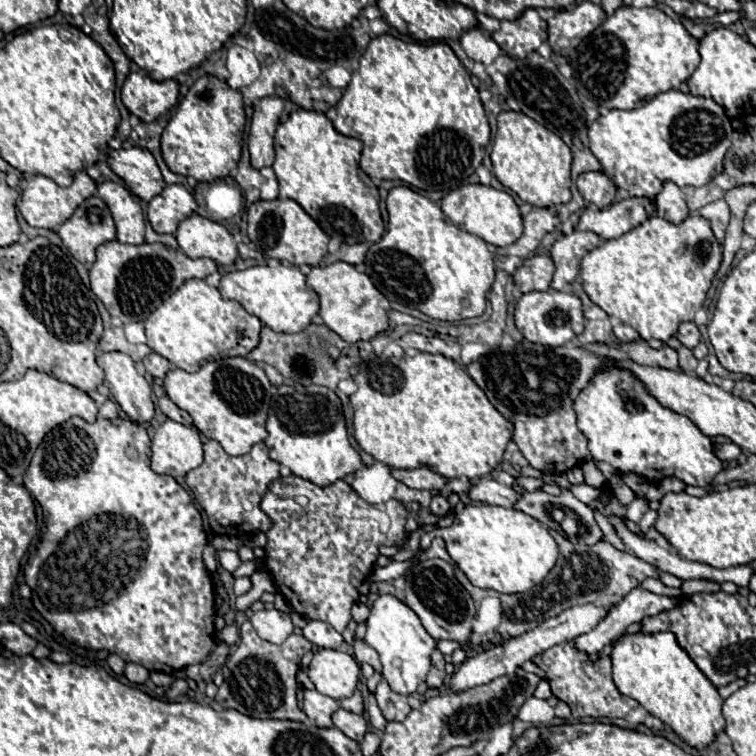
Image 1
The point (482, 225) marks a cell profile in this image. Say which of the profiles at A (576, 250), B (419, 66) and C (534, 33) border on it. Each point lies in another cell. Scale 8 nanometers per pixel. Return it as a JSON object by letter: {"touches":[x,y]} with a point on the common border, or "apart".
{"A":"apart","B":{"touches":[457,188]},"C":"apart"}

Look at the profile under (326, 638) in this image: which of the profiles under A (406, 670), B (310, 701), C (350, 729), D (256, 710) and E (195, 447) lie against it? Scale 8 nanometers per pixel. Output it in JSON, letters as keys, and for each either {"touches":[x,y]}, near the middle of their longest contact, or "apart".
{"A":"apart","B":"apart","C":"apart","D":{"touches":[307,639]},"E":"apart"}

